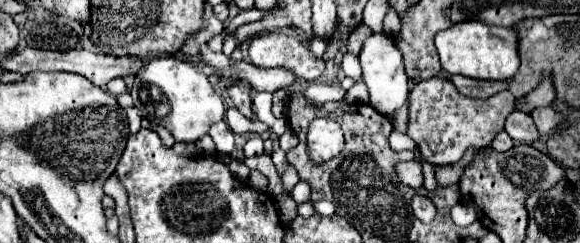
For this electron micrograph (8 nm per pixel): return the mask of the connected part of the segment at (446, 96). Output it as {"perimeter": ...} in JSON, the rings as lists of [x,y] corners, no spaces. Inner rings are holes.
{"perimeter":[[[433,77],[417,83],[409,93],[409,121],[407,135],[415,141],[419,159],[431,165],[455,163],[469,147],[489,147],[493,137],[503,131],[503,123],[515,109],[511,91],[501,91],[487,101],[473,101],[457,93],[449,79]]]}

